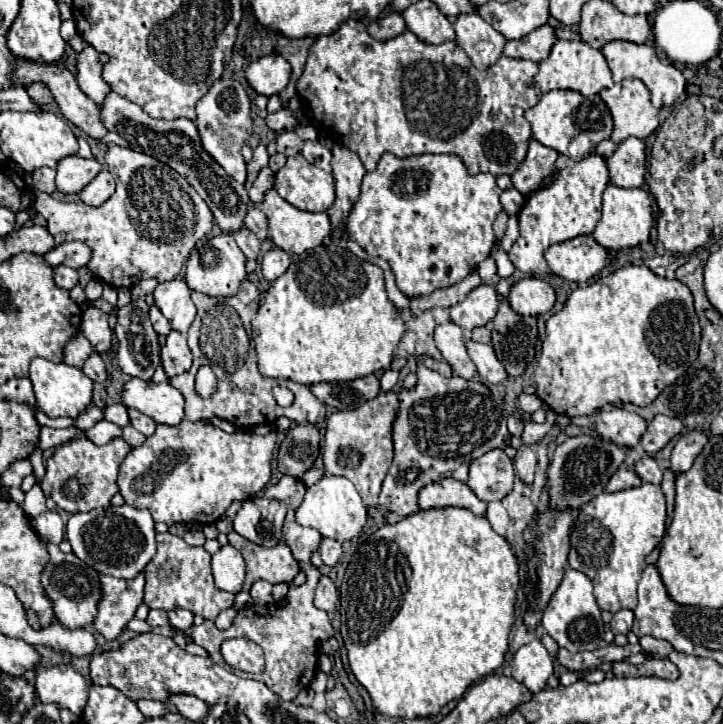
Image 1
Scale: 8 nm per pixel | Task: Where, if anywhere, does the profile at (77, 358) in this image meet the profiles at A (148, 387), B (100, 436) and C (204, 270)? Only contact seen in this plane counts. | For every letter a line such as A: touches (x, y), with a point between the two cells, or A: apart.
A: apart
B: apart
C: apart

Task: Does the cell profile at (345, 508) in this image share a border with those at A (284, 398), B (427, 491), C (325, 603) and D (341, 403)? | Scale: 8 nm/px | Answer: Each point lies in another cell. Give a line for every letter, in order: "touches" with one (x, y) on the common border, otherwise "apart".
A: apart
B: apart
C: apart
D: apart

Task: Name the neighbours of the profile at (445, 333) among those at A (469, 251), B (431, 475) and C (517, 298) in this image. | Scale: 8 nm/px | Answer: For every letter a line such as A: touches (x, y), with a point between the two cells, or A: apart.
A: apart
B: touches (466, 378)
C: apart

